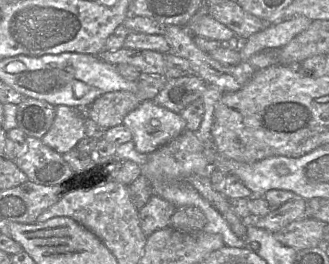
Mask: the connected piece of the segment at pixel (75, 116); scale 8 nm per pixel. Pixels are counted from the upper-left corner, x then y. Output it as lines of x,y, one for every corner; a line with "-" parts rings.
66,105
56,106
55,118
42,142
63,155
86,136
86,116
83,109
75,109

